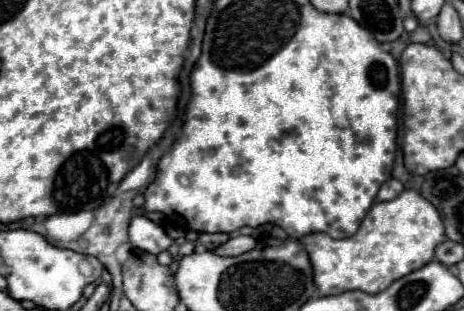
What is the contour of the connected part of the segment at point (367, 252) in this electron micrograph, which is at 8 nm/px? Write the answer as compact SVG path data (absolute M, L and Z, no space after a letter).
M405 189L391 201L377 201L371 205L369 213L365 215L359 231L353 237L347 239L333 239L327 233L313 233L301 239L305 245L309 259L313 261L313 279L317 281L321 295L337 295L345 291L365 291L365 293L381 293L385 291L393 281L409 275L411 271L421 269L435 257L435 247L445 241L445 229L441 215L437 209L415 189Z

